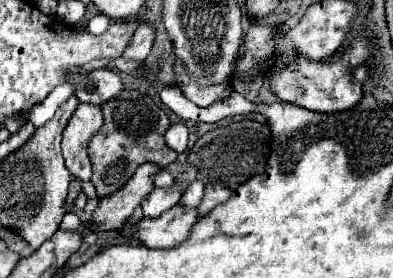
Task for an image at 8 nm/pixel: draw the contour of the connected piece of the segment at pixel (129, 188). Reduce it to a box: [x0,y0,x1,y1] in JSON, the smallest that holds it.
[93,162,161,230]

